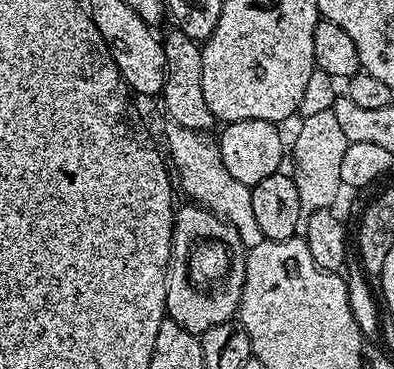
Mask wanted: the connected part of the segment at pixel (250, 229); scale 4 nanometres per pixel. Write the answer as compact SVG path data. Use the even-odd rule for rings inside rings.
M172 119L162 126L157 135L160 137L165 155L176 173L177 183L180 188L180 183L182 183L183 190L190 195L187 197L193 203L201 204L208 211L216 213L227 224L231 224L246 249L260 246L262 235L260 234L260 225L256 223L256 217L252 211L251 185L236 182L236 178L232 178L232 174L228 174L217 143L206 137L209 135L193 128L180 126ZM164 143L166 143L166 148Z

